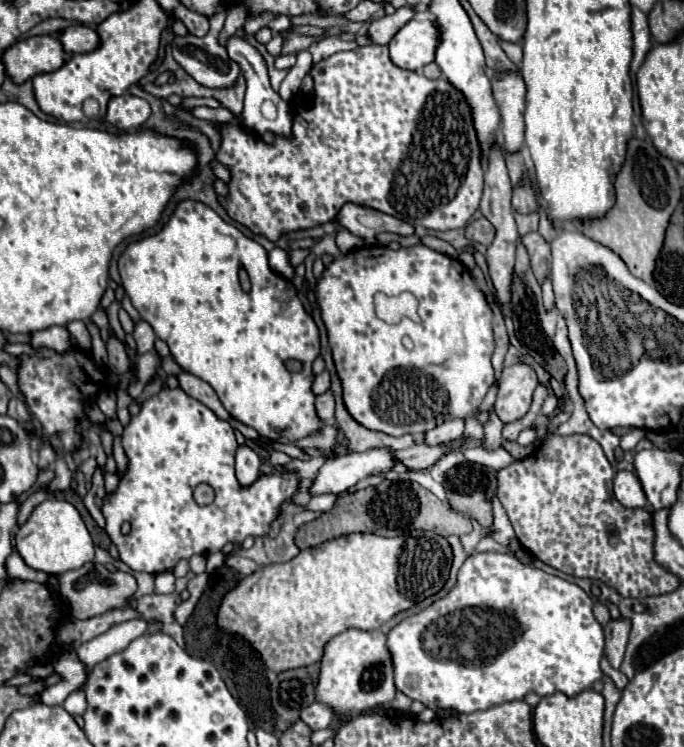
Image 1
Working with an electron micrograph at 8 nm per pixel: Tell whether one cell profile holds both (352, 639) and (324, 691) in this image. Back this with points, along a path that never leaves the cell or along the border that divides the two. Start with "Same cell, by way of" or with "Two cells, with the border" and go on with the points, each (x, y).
Same cell, by way of (341, 657)

